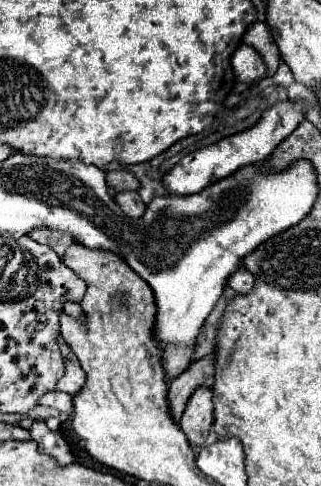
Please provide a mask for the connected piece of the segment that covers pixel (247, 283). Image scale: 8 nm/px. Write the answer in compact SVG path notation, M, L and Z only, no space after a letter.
M239 270L235 272L235 276L231 276L231 280L227 282L229 288L233 288L235 292L249 292L253 288L253 276L247 270Z

